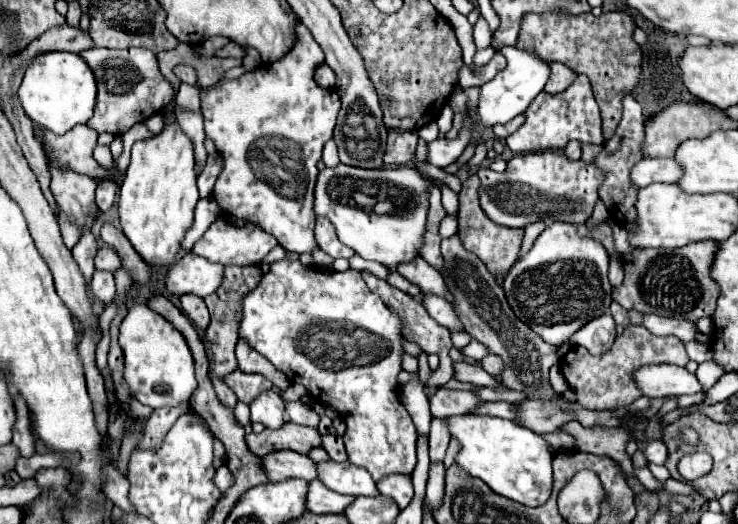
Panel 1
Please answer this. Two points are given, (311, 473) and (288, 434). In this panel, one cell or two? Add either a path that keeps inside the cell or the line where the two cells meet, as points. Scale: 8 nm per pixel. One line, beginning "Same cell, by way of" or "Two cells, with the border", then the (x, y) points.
Two cells, with the border (260, 458), (267, 455), (267, 453), (272, 453), (273, 451), (280, 450), (291, 450), (296, 451), (297, 453), (307, 454)

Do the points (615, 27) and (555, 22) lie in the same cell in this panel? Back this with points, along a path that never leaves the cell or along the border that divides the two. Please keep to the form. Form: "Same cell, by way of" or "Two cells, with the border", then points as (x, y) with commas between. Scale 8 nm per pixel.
Same cell, by way of (585, 26)

